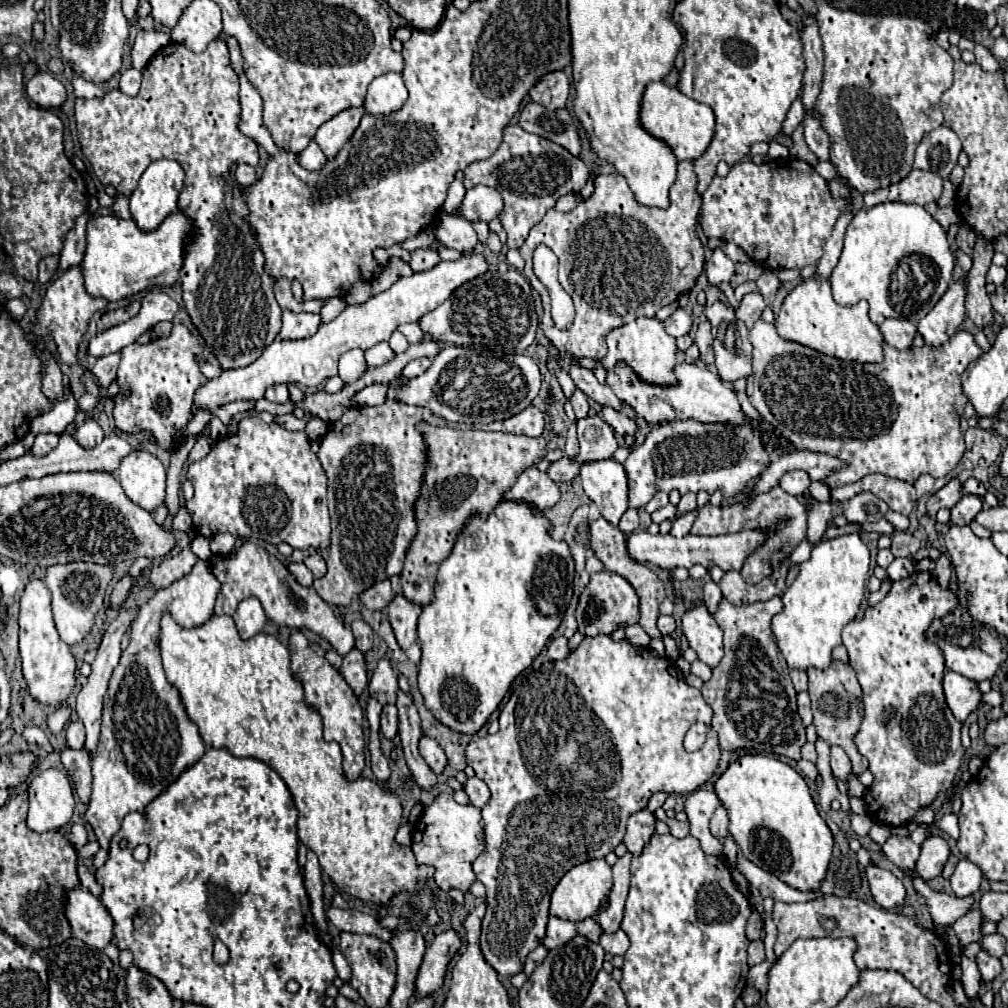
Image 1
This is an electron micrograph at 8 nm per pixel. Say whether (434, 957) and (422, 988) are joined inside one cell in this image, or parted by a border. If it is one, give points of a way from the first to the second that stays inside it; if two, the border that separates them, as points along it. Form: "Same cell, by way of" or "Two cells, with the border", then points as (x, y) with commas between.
Same cell, by way of (426, 972)

